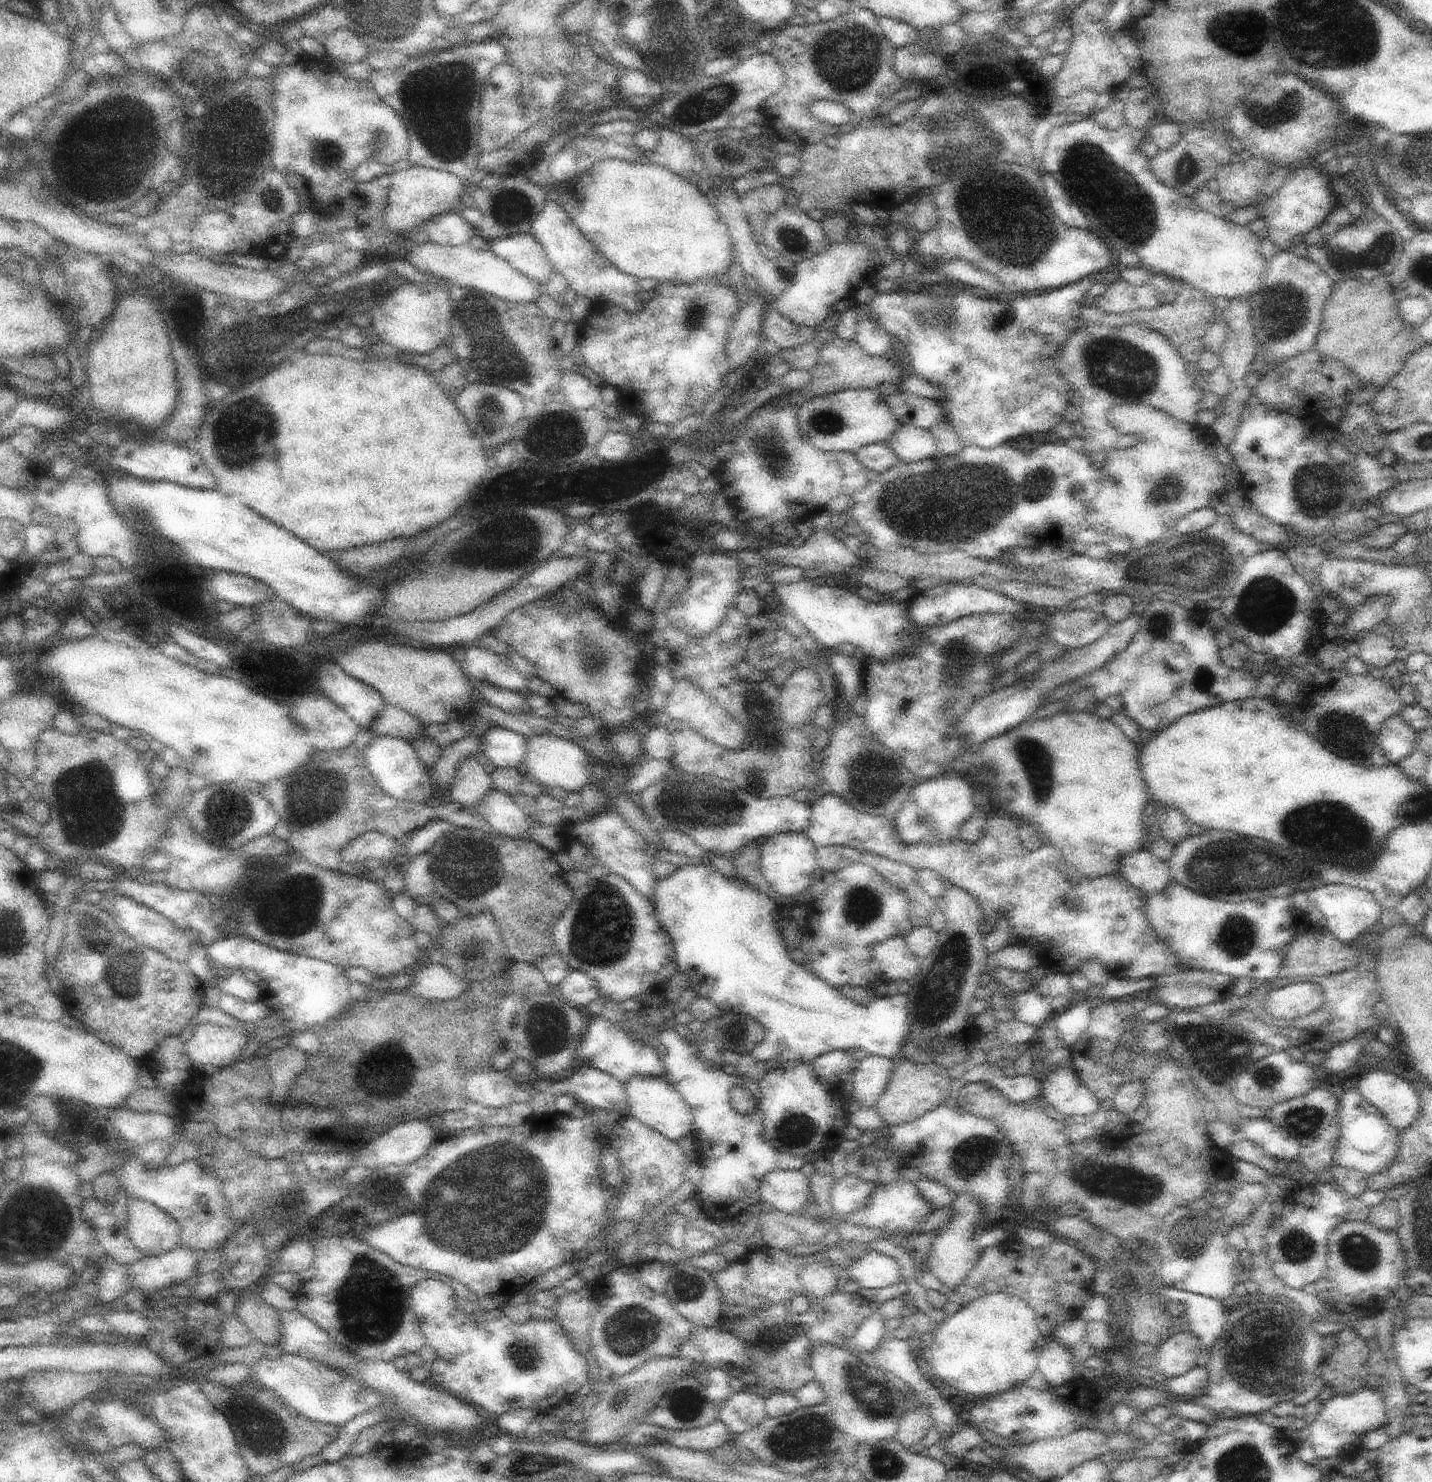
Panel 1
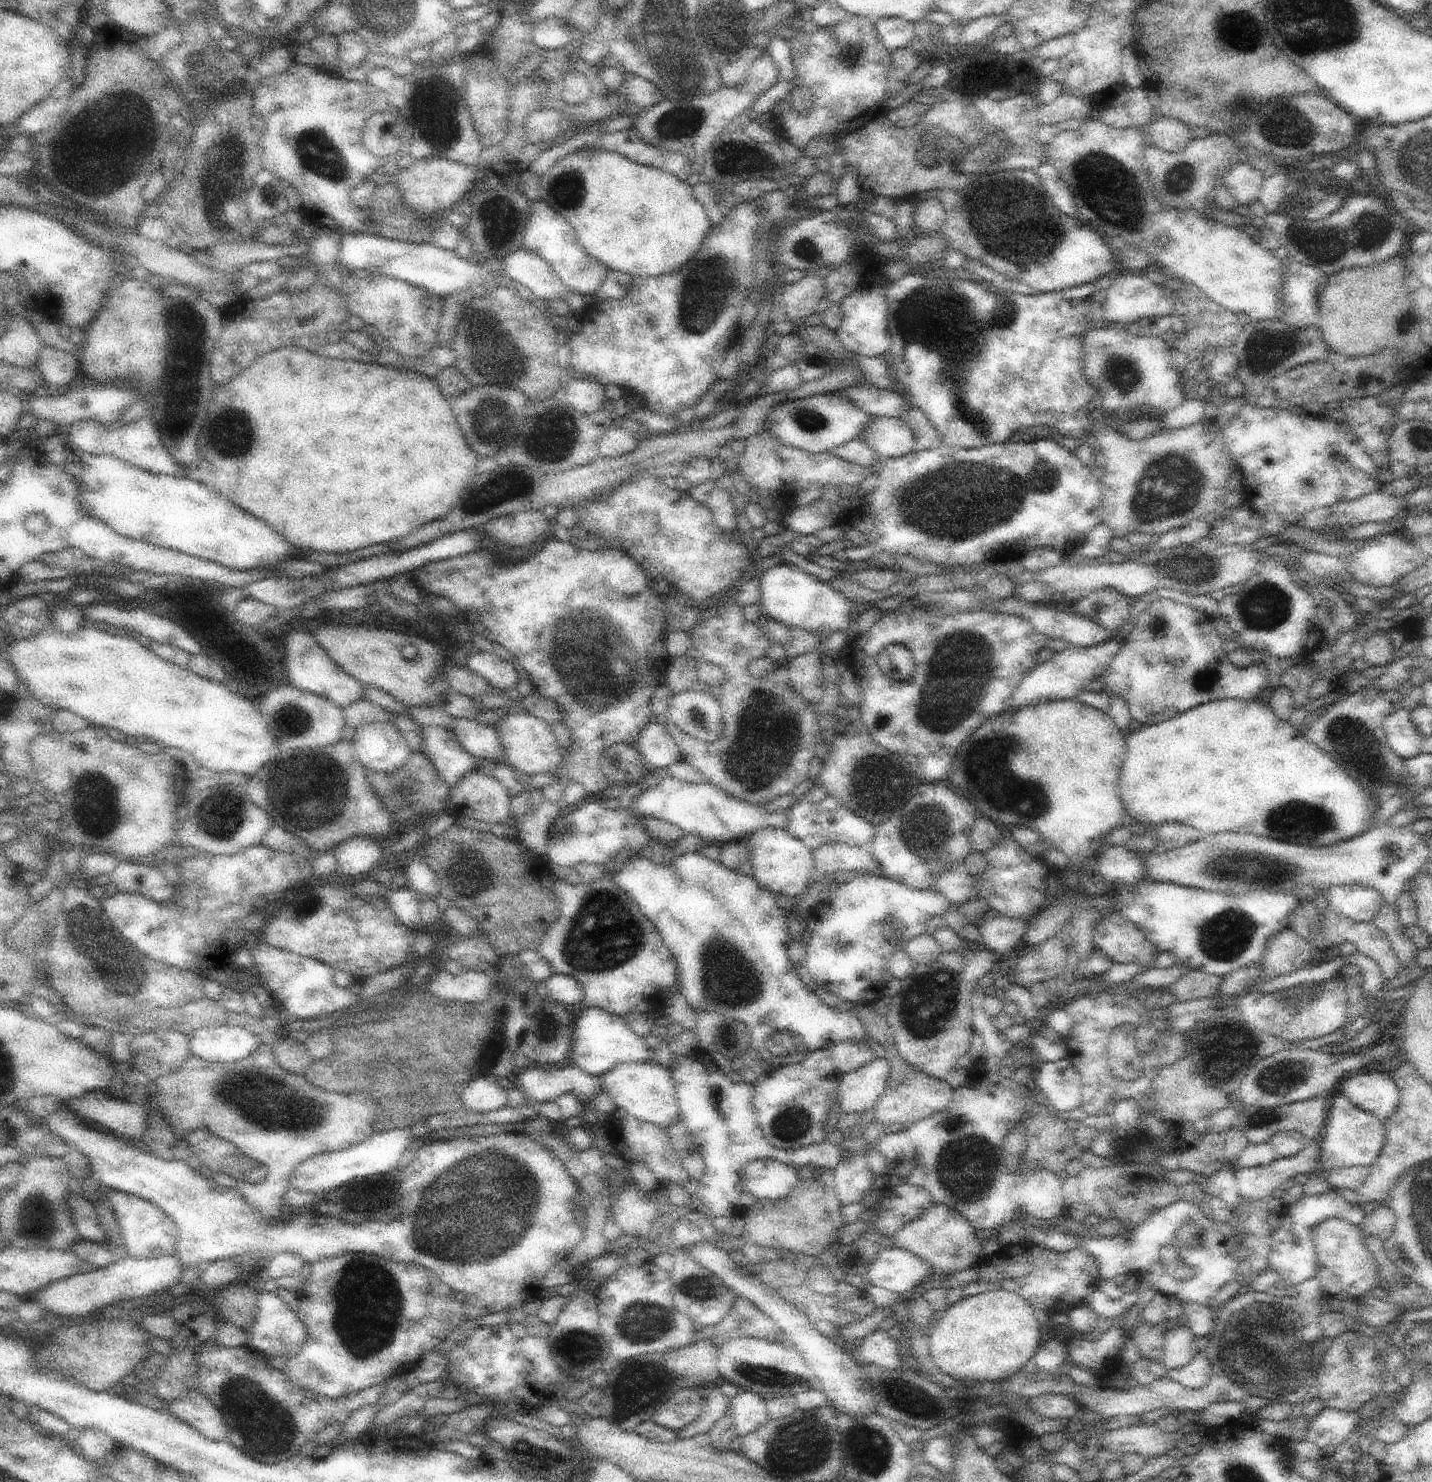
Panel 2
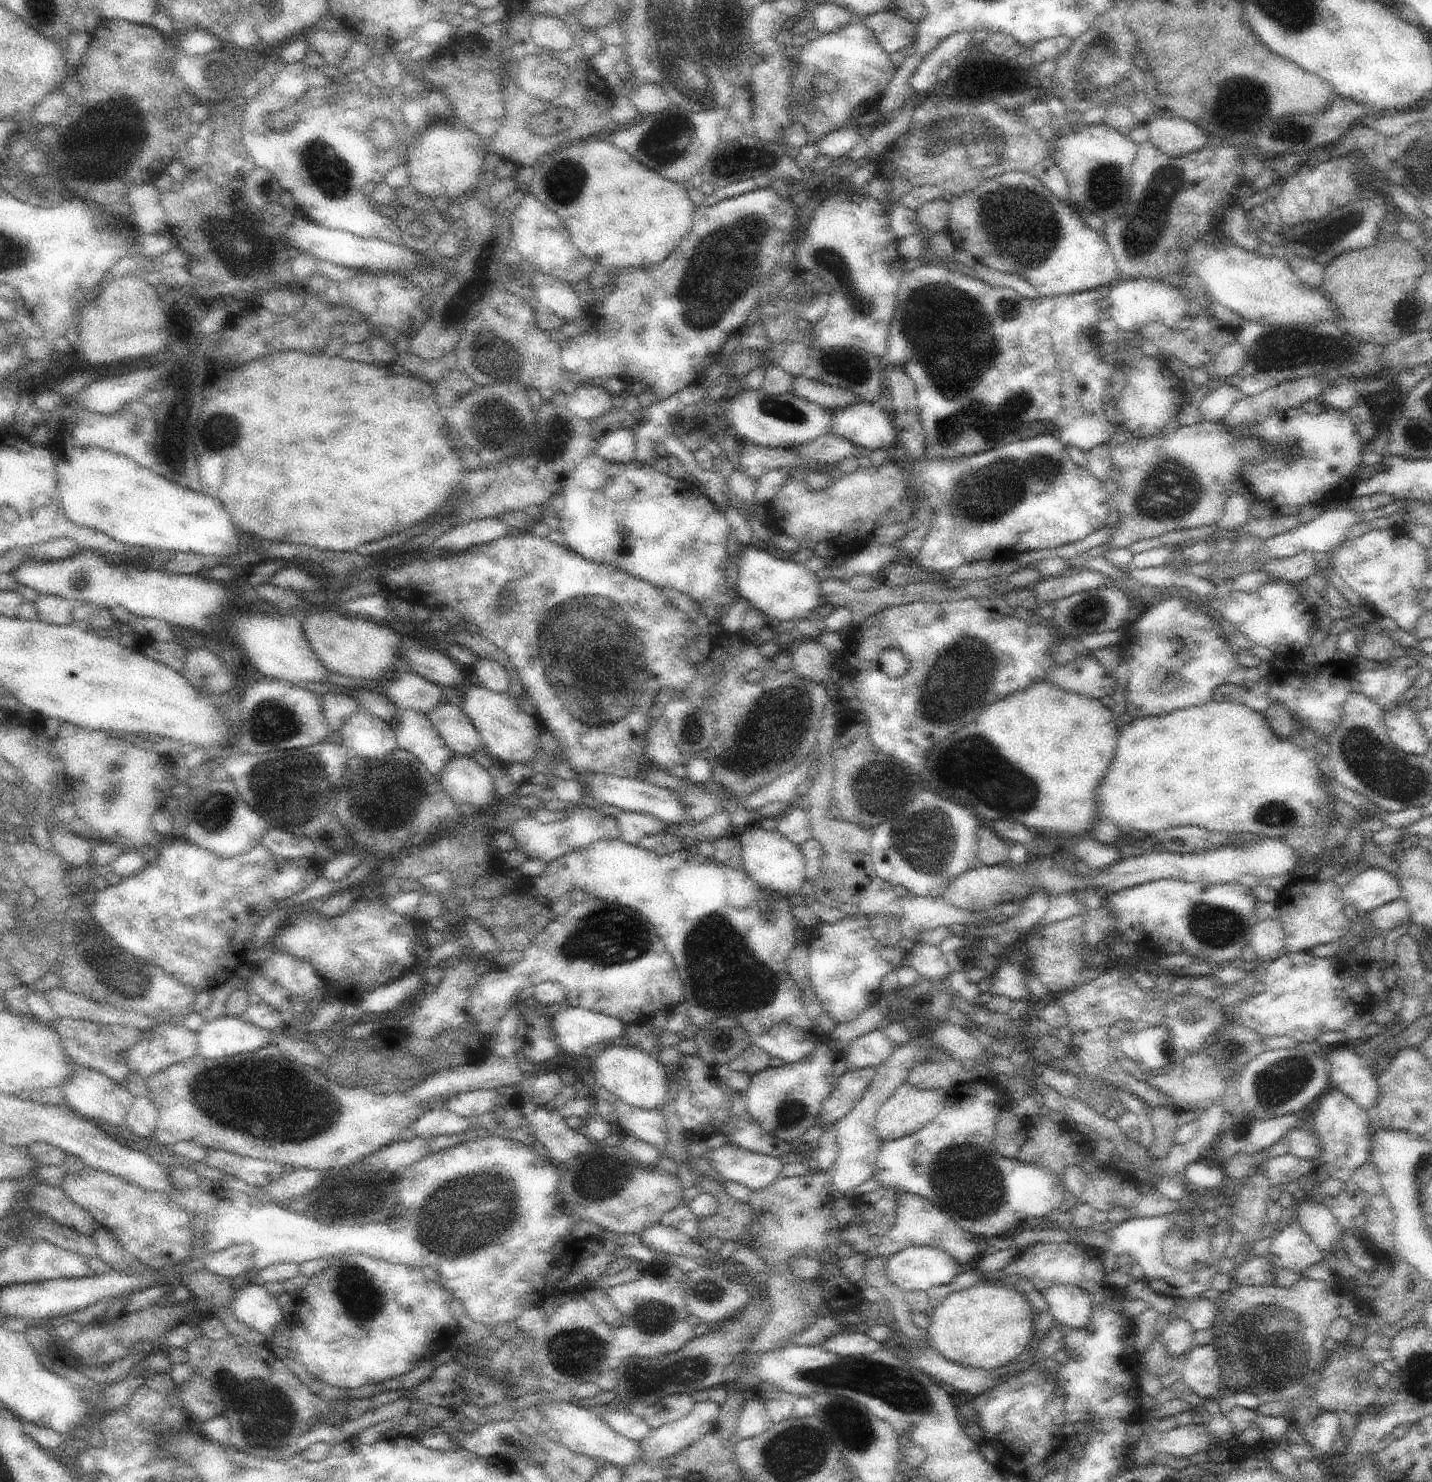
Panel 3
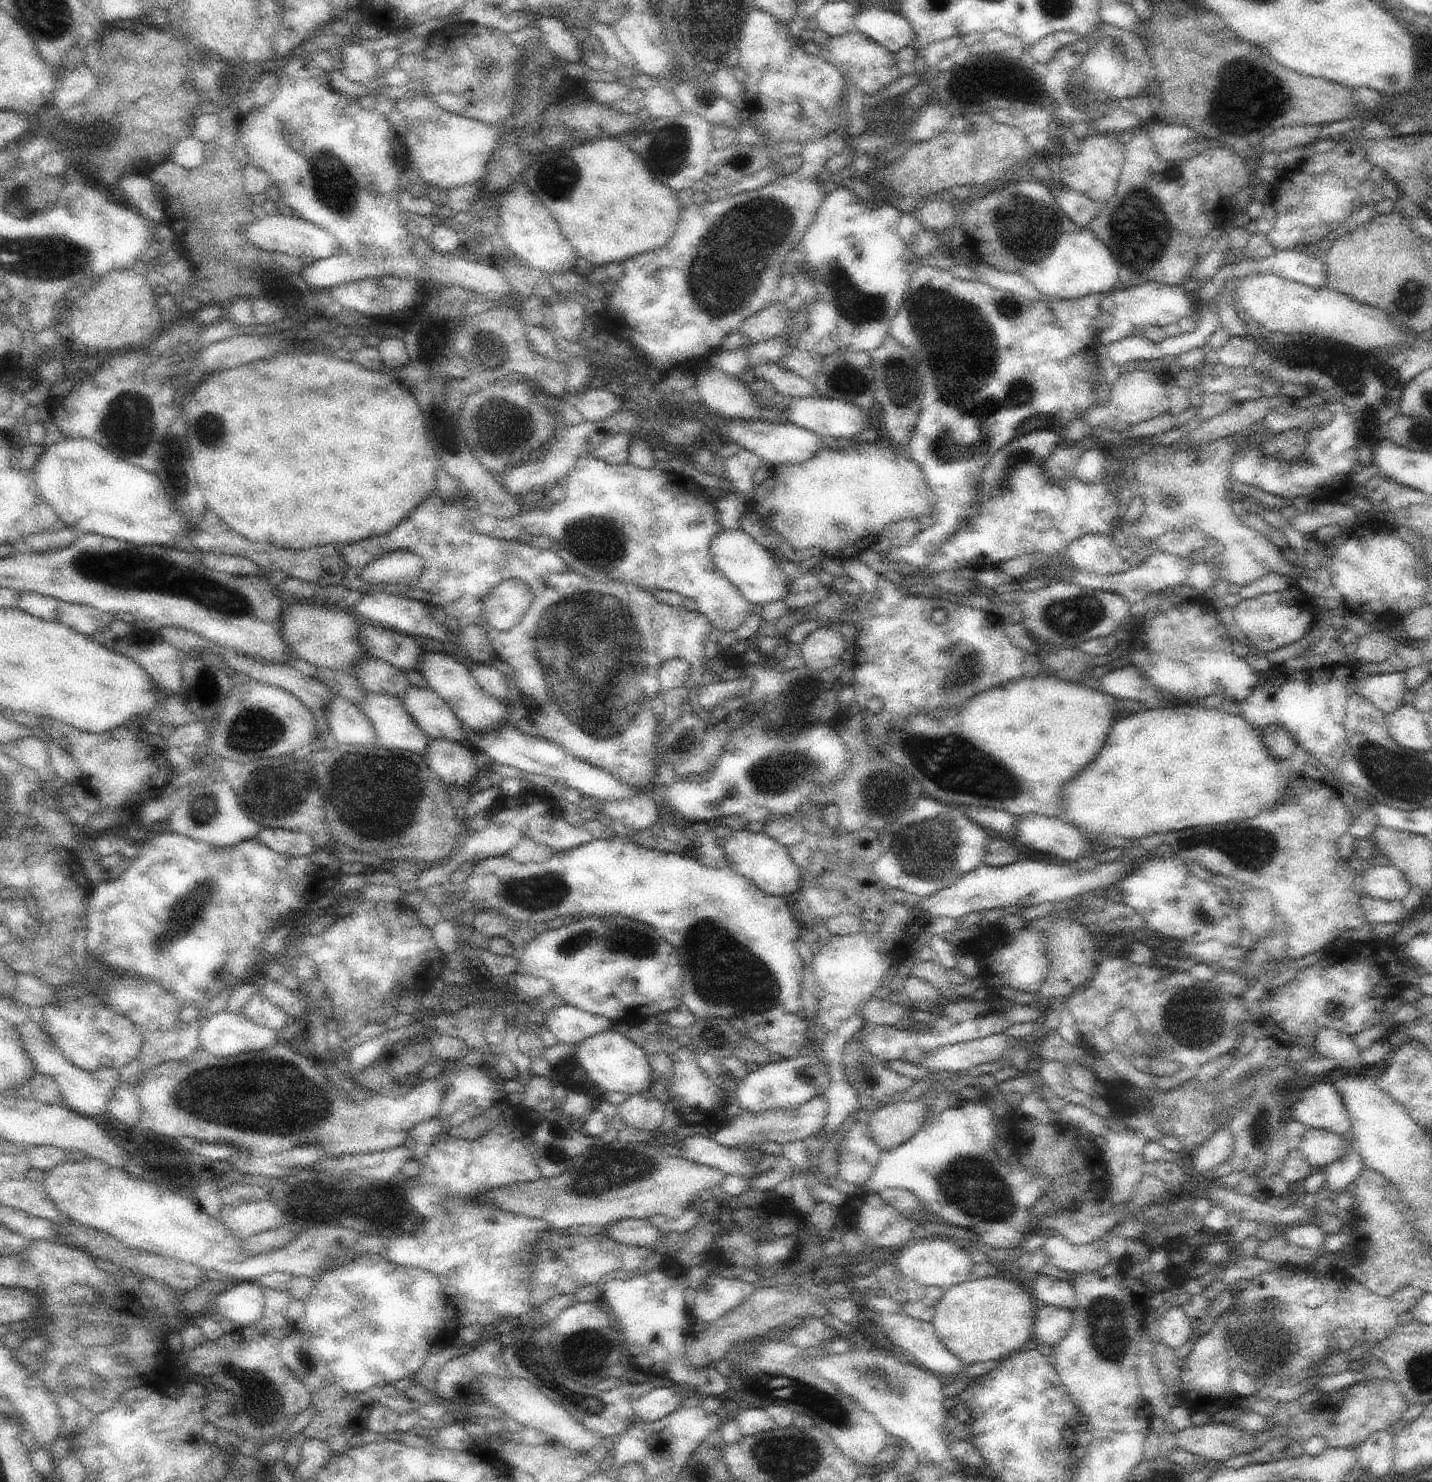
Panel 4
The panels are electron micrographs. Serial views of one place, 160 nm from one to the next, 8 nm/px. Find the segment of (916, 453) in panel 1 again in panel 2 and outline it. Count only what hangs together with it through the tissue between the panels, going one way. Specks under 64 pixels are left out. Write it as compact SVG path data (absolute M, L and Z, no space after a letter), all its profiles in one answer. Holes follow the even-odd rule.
M876 416L860 438L878 454L882 460L902 457L917 448L918 440L906 420Z

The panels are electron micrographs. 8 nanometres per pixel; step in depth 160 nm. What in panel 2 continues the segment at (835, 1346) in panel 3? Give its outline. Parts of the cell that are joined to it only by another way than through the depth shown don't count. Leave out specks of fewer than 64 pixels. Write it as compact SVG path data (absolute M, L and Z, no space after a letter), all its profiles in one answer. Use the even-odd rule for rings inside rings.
M878 1330L862 1339L856 1350L844 1348L844 1350L860 1363L876 1363L885 1369L901 1371L906 1367L904 1356L900 1354L897 1342L893 1340L888 1331Z

